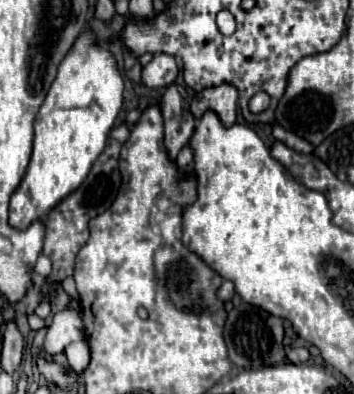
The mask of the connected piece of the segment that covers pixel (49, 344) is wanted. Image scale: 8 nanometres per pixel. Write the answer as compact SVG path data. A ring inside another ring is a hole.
M64 309L52 317L44 339L44 351L56 355L66 349L66 345L84 339L84 321L82 313L76 309Z

